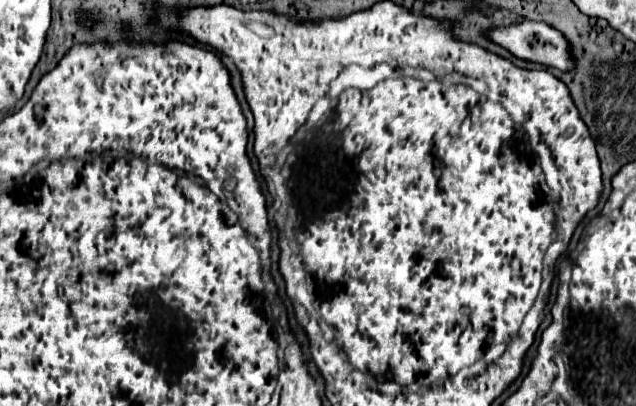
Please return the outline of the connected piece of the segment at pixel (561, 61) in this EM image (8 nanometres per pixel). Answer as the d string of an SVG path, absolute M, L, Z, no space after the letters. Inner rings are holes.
M523 20L519 24L495 26L487 30L487 38L521 60L559 70L567 70L567 66L571 66L571 58L567 58L569 46L563 42L563 34L543 22Z

